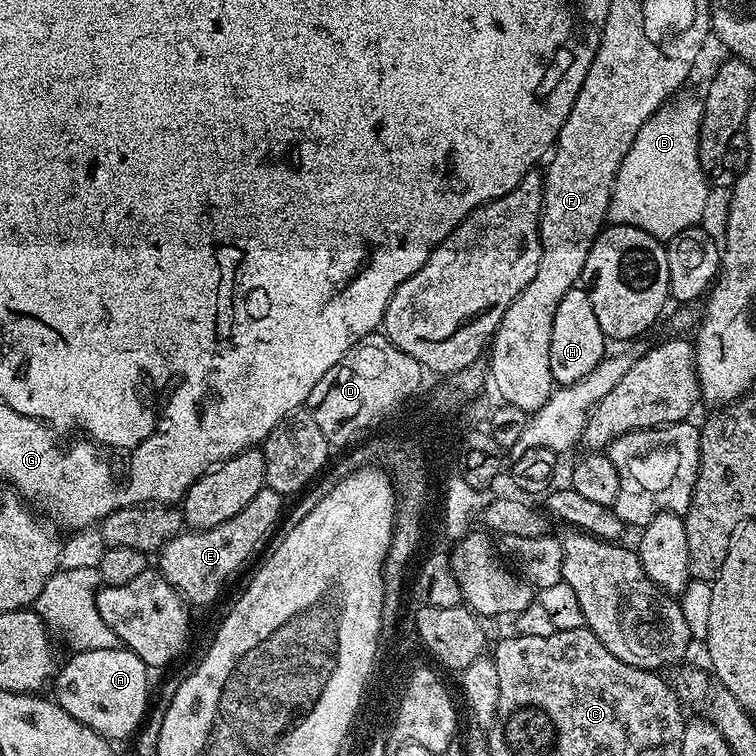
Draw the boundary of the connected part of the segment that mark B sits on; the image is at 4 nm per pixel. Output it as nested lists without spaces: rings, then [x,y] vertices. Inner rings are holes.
[[[680,94],[671,102],[660,108],[647,120],[642,126],[642,130],[638,130],[638,138],[634,138],[634,142],[630,146],[630,150],[626,154],[626,158],[622,158],[622,166],[618,170],[616,180],[612,183],[612,201],[608,204],[608,211],[606,213],[607,219],[612,224],[629,224],[638,230],[646,230],[646,234],[656,237],[661,242],[667,242],[672,237],[677,236],[682,230],[687,228],[697,227],[701,223],[700,220],[704,216],[704,211],[708,208],[708,180],[706,177],[706,170],[701,166],[698,158],[698,138],[700,137],[700,123],[702,122],[702,114],[704,113],[704,101],[699,95],[684,96]]]

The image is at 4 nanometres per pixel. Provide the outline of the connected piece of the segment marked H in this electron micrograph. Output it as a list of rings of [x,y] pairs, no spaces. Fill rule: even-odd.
[[[583,287],[572,288],[562,302],[558,302],[558,311],[554,313],[554,331],[550,333],[550,374],[557,385],[568,385],[578,382],[590,374],[600,360],[606,356],[606,337],[602,326],[598,326],[598,317],[594,315],[594,306],[590,306],[590,298]]]

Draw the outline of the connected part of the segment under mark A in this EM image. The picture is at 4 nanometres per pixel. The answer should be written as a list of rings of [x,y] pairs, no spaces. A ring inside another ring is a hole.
[[[128,648],[73,651],[68,661],[59,665],[54,676],[54,699],[78,722],[90,726],[109,742],[124,740],[144,724],[148,708],[148,675],[150,669]]]

